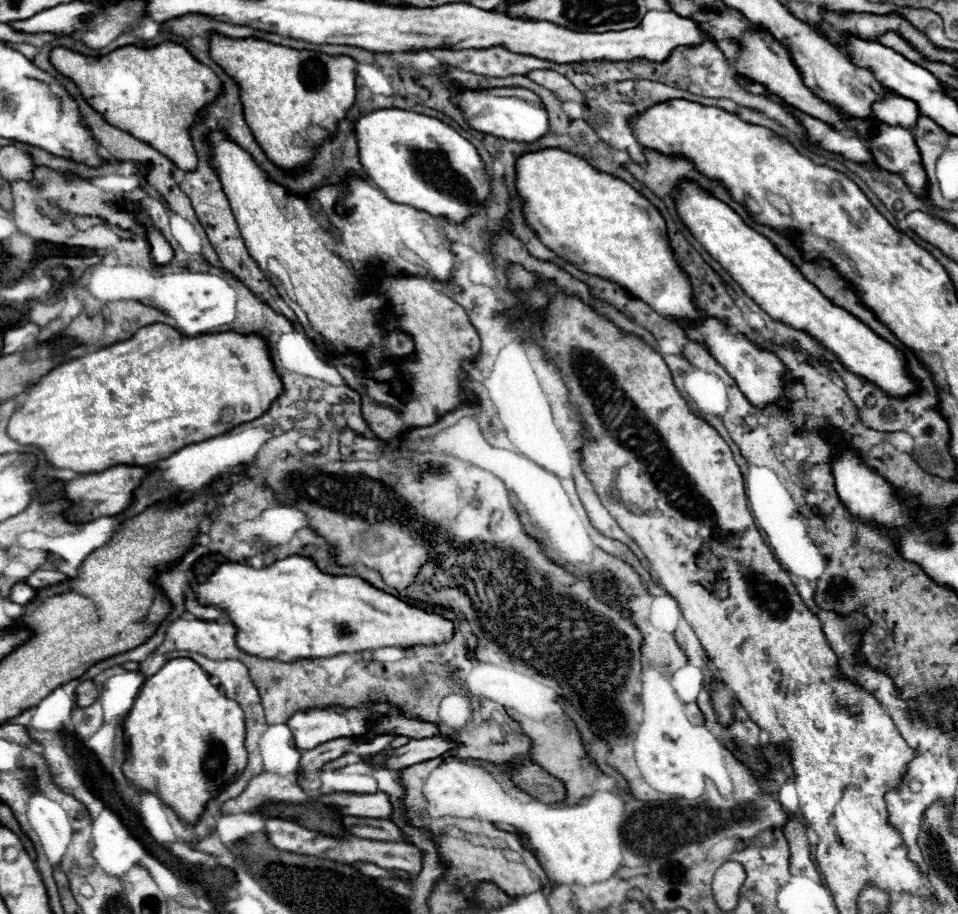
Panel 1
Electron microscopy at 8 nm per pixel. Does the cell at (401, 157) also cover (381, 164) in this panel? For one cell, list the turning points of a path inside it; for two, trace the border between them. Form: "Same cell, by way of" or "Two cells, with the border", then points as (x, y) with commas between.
Same cell, by way of (390, 167)

